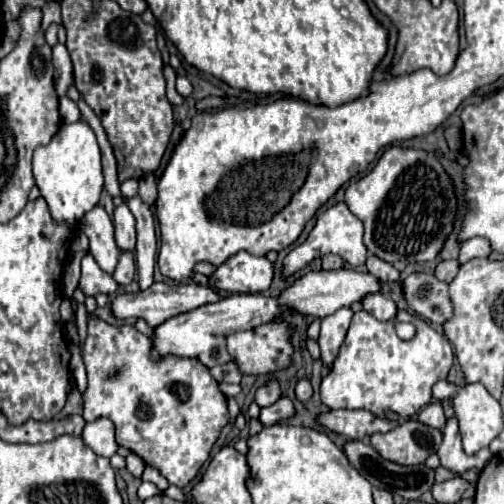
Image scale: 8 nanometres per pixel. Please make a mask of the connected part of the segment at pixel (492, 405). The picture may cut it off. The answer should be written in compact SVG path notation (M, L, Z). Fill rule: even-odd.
M437 381L433 385L433 397L439 401L445 401L445 399L451 401L451 405L455 409L455 417L459 421L459 433L463 437L463 451L467 455L473 455L479 449L487 447L503 429L499 401L481 383L457 385L457 383L449 383L449 381Z

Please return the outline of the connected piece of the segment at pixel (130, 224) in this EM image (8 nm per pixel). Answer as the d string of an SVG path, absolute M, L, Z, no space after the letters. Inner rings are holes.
M121 203L119 207L115 207L113 223L115 223L115 239L119 249L121 251L133 249L135 247L135 217L129 211L127 203Z

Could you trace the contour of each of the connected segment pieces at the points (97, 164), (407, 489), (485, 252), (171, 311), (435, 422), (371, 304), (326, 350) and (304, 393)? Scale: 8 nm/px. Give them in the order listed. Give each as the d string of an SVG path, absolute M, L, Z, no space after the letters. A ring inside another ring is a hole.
M85 121L61 125L49 145L43 145L33 155L33 177L41 191L41 197L49 205L49 213L57 223L75 227L79 219L89 213L103 191L101 153L93 129Z
M347 441L343 445L343 451L349 459L349 463L373 485L373 487L379 487L379 489L387 489L391 493L399 493L403 499L407 501L413 501L413 499L419 499L425 491L429 491L433 487L433 469L425 467L425 465L415 465L415 467L405 467L405 465L397 465L393 461L387 461L383 459L369 443L363 443L363 441Z
M473 237L473 239L467 239L463 245L461 245L461 253L459 253L459 261L461 263L467 263L475 257L489 257L491 253L491 247L489 247L489 241L487 239L481 239L481 237Z
M153 283L149 289L145 291L137 291L137 293L123 293L123 295L117 295L111 303L111 311L117 319L129 319L129 317L135 317L135 319L143 319L147 321L149 327L157 327L161 325L163 321L167 321L169 317L175 317L179 313L185 313L185 311L191 311L191 309L197 309L205 303L215 303L215 301L221 301L223 297L219 295L217 289L213 287L203 287L203 285L197 285L197 283L185 283L185 285L167 285L167 283Z
M431 401L429 405L425 405L421 411L419 411L419 421L429 425L429 427L437 427L437 429L443 429L447 419L443 415L443 407L439 401Z
M373 293L373 295L367 295L363 301L363 307L365 311L369 311L375 319L379 321L393 321L395 315L397 315L397 305L393 299L385 297L383 293Z
M343 307L335 311L333 315L327 315L321 319L321 333L319 333L319 347L321 347L321 361L325 367L333 363L337 357L337 351L345 339L345 333L349 329L353 311L349 307Z
M301 379L301 381L297 383L297 387L295 387L295 393L297 393L297 399L299 399L299 401L309 401L311 395L313 395L313 389L311 389L309 379Z

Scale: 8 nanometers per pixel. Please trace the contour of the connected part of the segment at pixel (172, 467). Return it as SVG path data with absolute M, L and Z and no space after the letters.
M89 319L89 333L83 345L83 361L87 369L87 391L83 395L83 419L87 423L107 417L115 425L117 445L127 447L139 455L147 465L155 467L171 485L185 487L209 459L209 451L217 441L221 429L229 423L227 397L209 369L197 359L165 357L151 361L151 341L133 325L111 325L103 319Z

